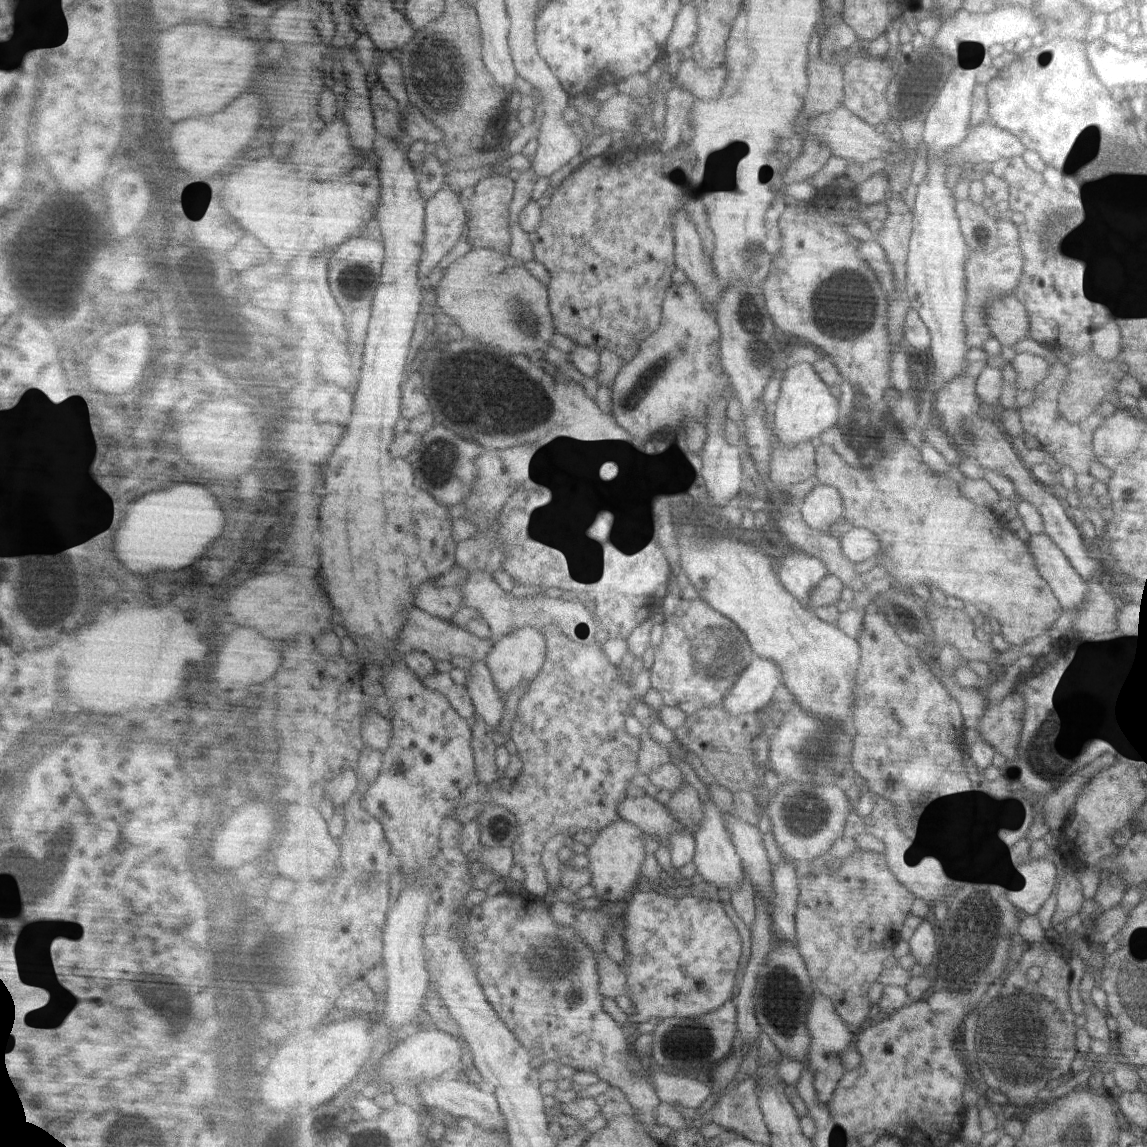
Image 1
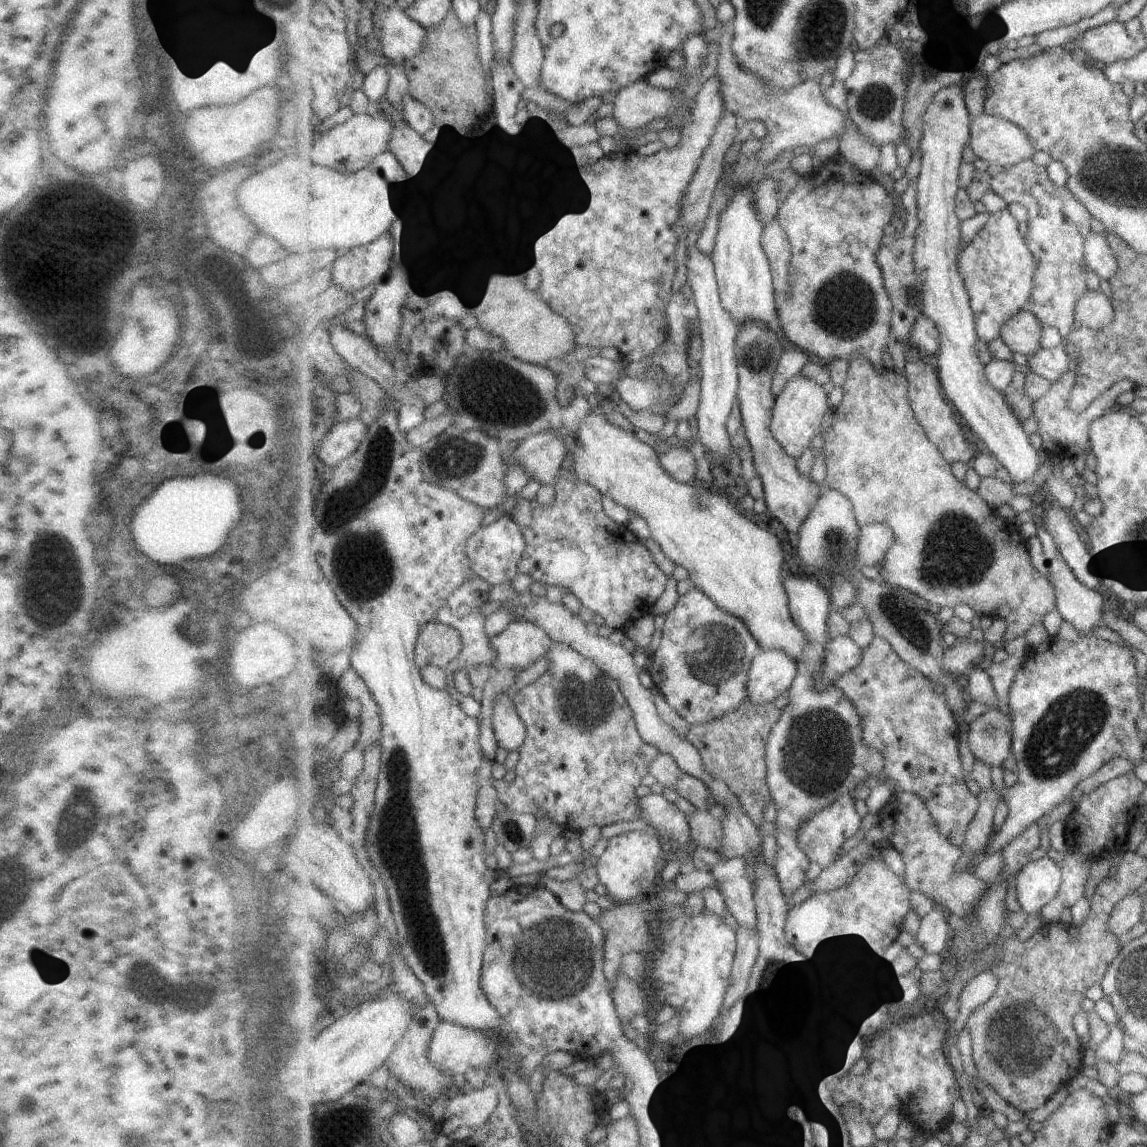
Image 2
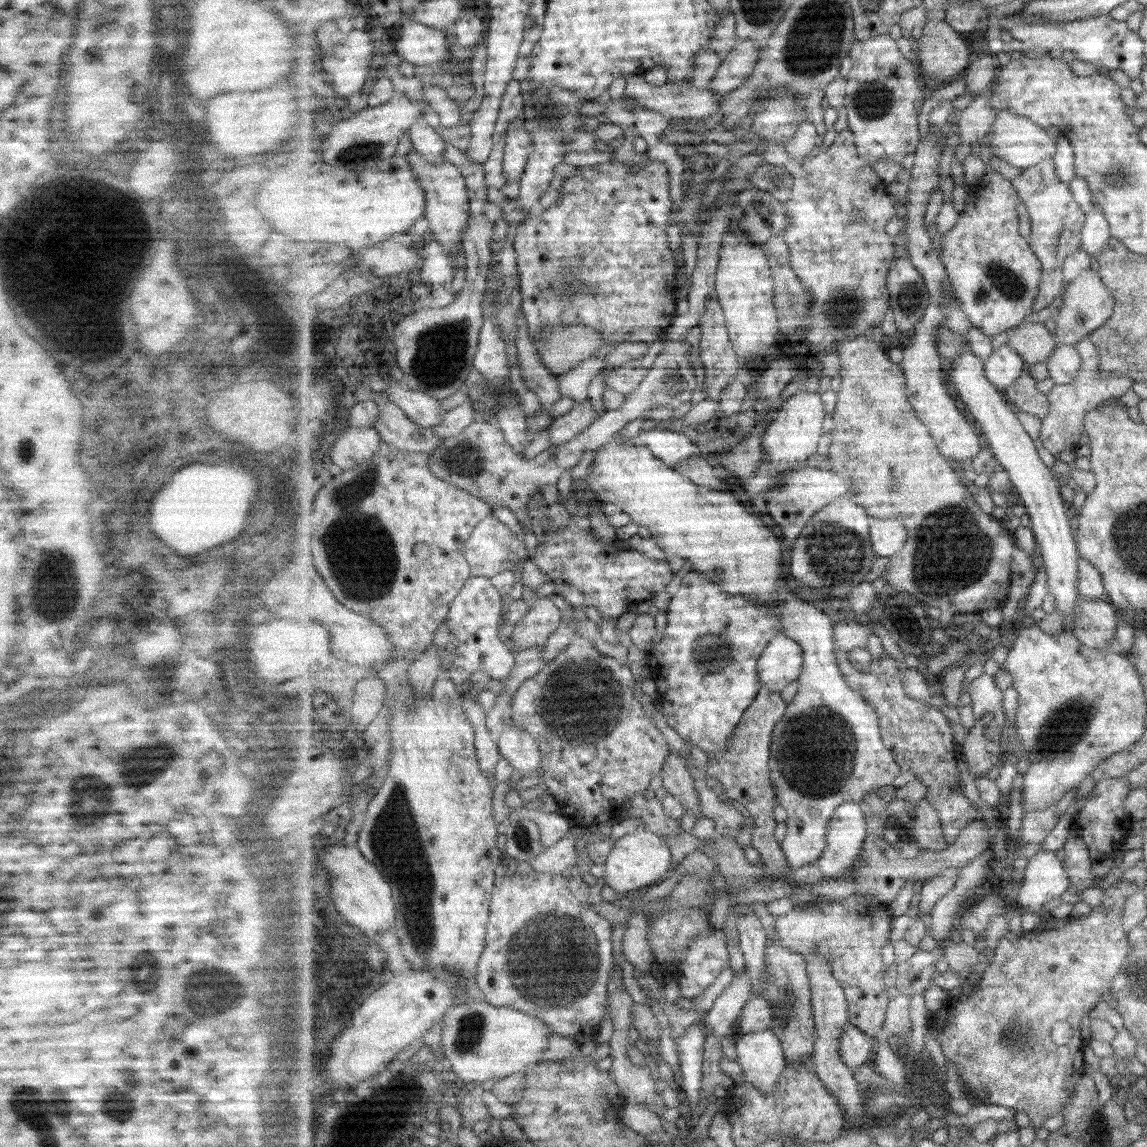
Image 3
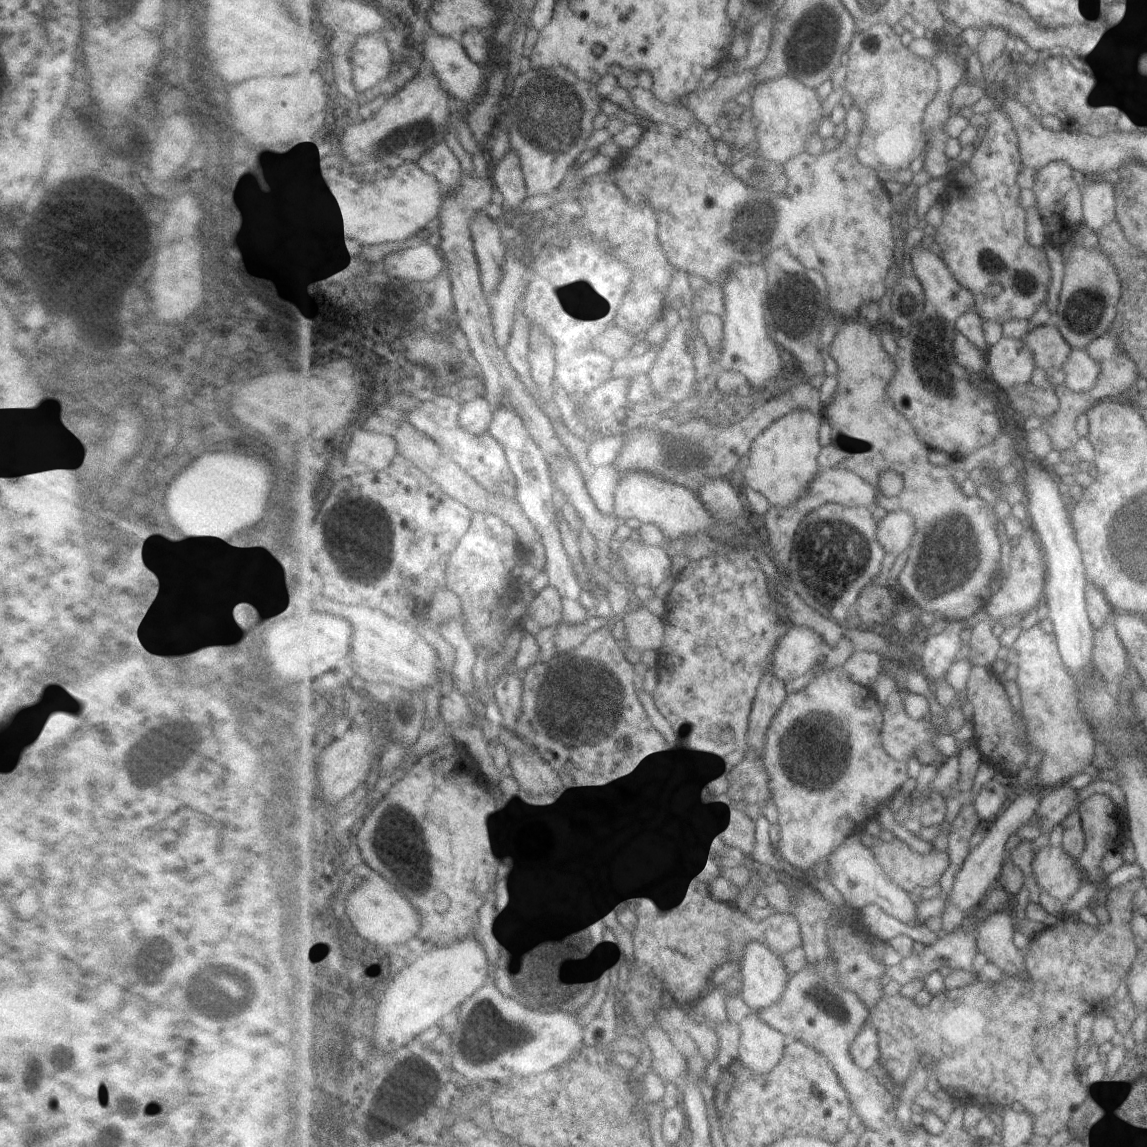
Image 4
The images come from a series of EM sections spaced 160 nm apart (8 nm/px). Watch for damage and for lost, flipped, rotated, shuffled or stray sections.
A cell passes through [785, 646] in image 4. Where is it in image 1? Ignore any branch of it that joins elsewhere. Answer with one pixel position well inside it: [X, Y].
[756, 689]

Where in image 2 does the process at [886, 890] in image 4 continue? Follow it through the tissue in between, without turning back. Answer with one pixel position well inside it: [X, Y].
[822, 836]

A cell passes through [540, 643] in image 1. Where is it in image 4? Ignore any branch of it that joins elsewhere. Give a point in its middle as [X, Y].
[547, 608]

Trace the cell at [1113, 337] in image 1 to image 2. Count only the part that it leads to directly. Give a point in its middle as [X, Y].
[1095, 311]

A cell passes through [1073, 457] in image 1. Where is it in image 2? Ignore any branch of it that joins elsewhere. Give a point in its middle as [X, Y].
[1065, 433]

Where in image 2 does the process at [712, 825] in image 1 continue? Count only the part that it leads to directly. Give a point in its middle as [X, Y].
[735, 886]

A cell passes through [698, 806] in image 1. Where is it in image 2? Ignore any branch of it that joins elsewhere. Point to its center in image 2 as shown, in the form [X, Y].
[707, 832]

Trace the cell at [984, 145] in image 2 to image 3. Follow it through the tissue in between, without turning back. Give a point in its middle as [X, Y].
[1016, 139]

